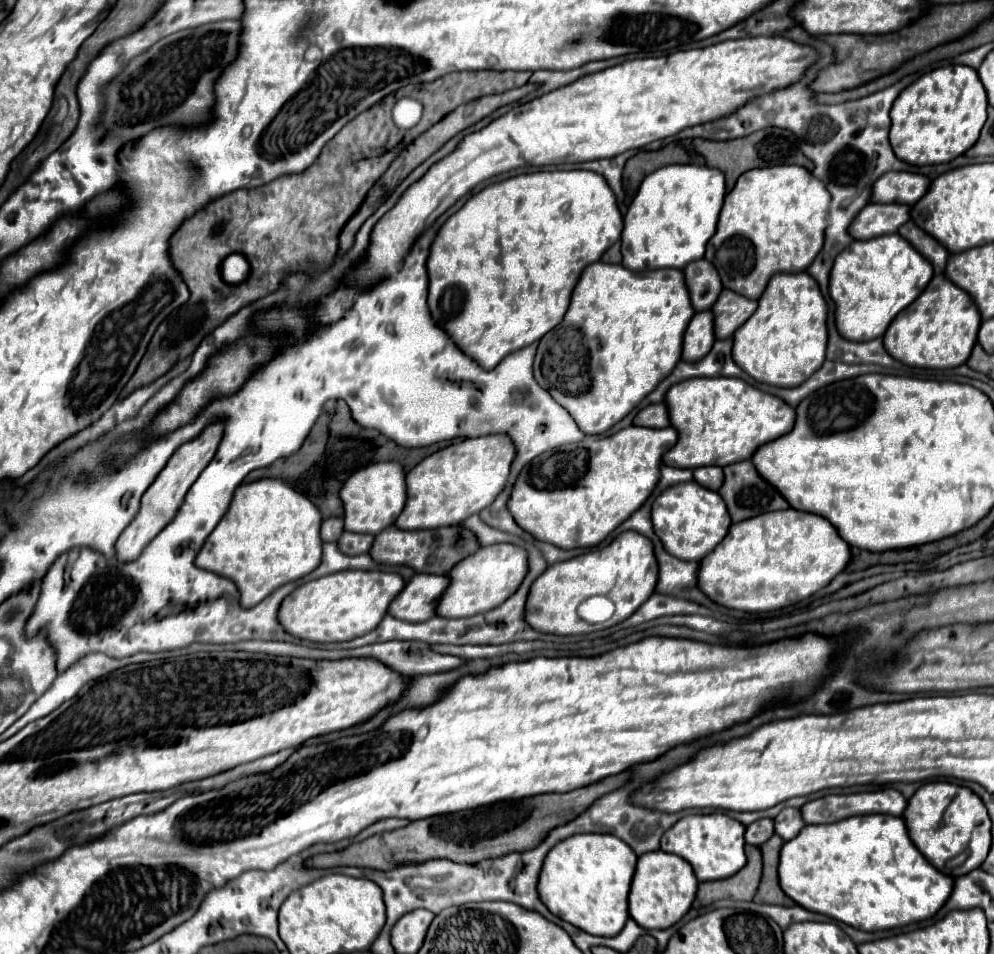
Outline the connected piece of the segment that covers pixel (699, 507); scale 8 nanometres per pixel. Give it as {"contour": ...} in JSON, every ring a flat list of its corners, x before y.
{"contour":[[683,482,667,488,653,502,651,520,655,534,661,538,665,550,671,556,677,556,681,560,697,560,697,562,701,562,707,554,711,554,731,528,729,512,719,492,701,488,701,484,697,482]]}

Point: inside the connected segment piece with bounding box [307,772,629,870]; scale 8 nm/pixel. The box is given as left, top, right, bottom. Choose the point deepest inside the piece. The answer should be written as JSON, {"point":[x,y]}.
{"point":[491,831]}

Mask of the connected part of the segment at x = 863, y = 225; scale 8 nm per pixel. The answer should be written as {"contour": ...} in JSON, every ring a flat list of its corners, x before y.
{"contour":[[871,202,855,218,849,232,855,240,875,238,875,236,897,232,901,228,901,224,905,224,907,220,911,220,911,206]]}

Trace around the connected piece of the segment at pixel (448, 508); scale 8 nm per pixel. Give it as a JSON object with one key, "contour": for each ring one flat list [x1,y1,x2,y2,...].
{"contour":[[507,434,465,438,427,456,409,472,409,504,405,504,397,526,401,530,441,528,461,524,471,514,479,514,505,488,515,456,517,448]]}

